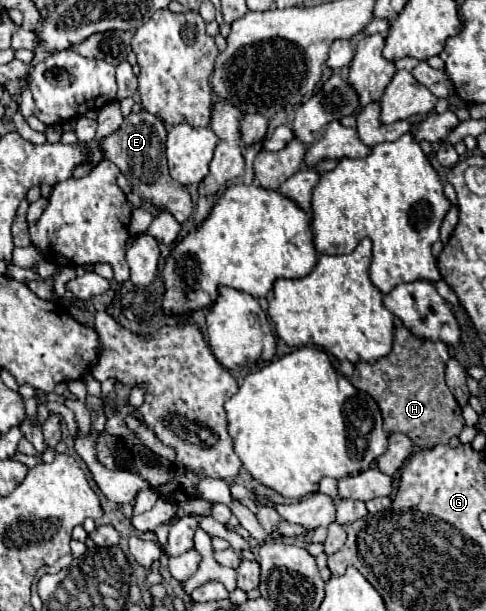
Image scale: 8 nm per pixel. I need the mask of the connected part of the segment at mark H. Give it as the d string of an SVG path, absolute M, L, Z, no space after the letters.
M401 326L395 332L393 350L373 364L359 362L351 376L351 384L367 392L379 404L383 430L387 434L401 432L409 436L417 450L433 448L435 444L449 444L463 428L461 408L445 386L447 360L449 348L445 344L421 342Z

